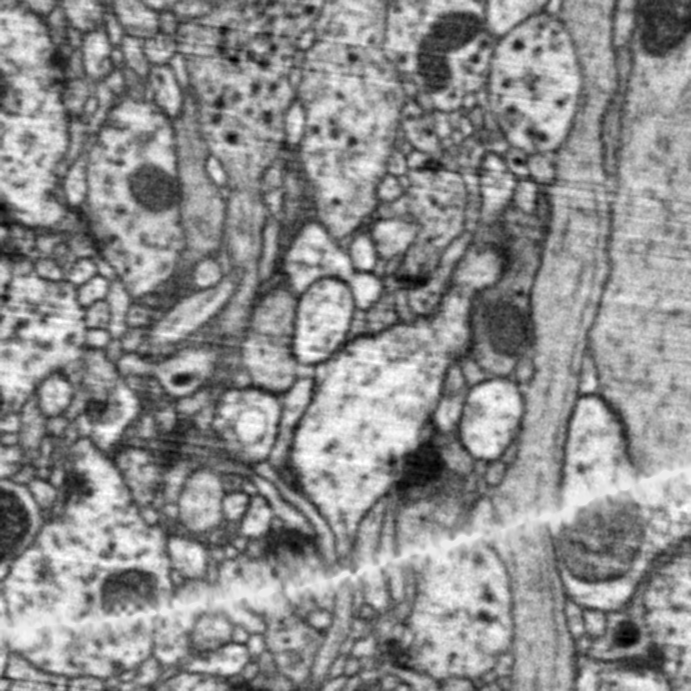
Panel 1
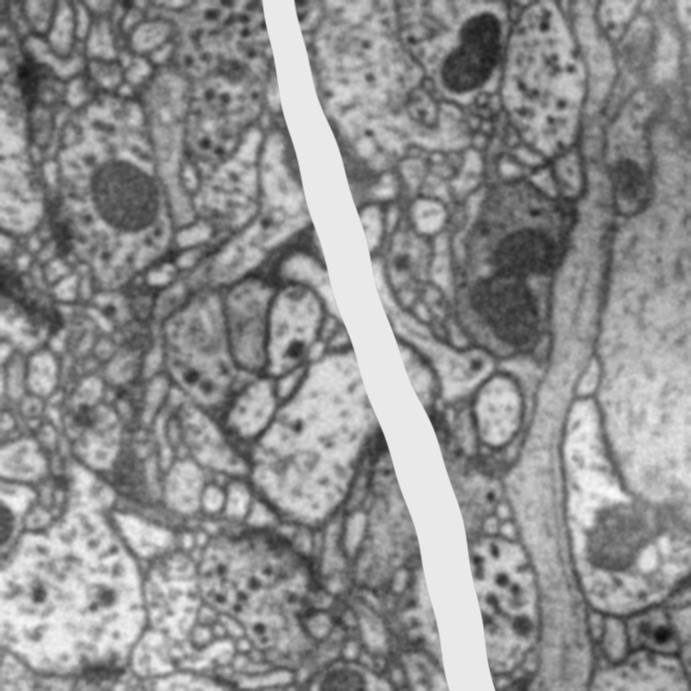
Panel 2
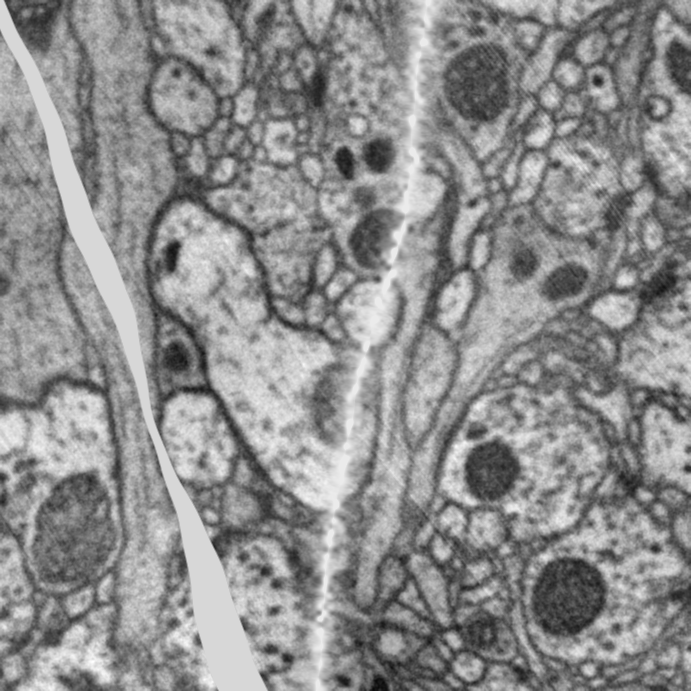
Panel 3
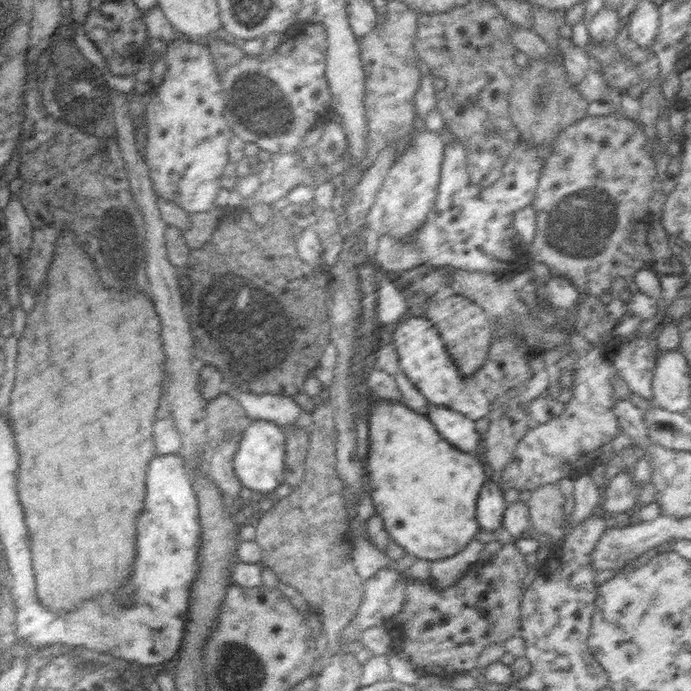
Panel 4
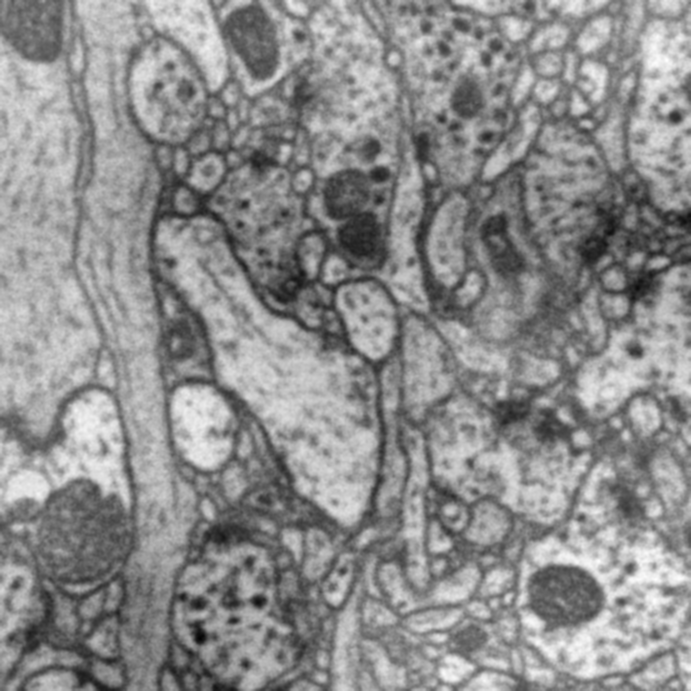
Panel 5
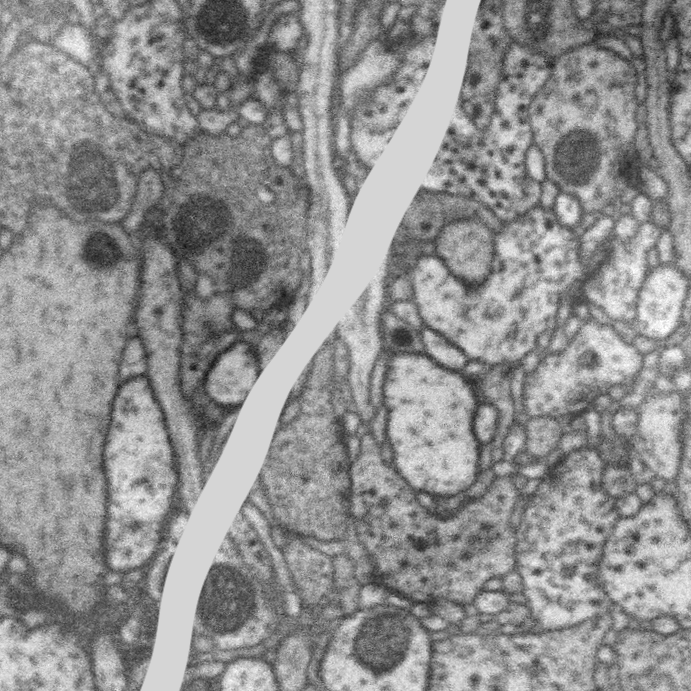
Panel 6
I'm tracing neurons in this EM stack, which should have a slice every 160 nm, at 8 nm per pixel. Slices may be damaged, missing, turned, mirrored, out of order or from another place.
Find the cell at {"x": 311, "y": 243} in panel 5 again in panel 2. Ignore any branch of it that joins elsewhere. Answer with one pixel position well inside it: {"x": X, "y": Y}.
{"x": 427, "y": 216}

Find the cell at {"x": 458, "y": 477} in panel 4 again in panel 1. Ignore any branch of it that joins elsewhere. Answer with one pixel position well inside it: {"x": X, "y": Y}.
{"x": 369, "y": 401}

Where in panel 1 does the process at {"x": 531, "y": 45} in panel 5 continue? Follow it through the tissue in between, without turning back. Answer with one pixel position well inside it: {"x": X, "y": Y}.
{"x": 135, "y": 19}

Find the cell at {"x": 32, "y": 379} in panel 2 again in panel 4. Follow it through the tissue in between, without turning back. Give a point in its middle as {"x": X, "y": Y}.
{"x": 673, "y": 382}

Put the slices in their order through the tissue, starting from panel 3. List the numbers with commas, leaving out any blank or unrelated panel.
3, 5, 1, 2, 4, 6

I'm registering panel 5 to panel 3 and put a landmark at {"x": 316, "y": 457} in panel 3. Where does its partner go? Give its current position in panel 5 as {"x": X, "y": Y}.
{"x": 313, "y": 451}

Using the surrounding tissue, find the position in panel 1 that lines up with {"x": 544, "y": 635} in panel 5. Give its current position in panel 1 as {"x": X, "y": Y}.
{"x": 139, "y": 633}

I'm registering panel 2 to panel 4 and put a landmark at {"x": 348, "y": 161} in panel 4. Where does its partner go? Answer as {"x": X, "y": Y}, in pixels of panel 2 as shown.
{"x": 397, "y": 114}

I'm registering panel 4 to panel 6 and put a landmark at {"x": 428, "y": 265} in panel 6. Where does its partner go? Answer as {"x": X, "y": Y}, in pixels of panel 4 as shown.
{"x": 418, "y": 326}

